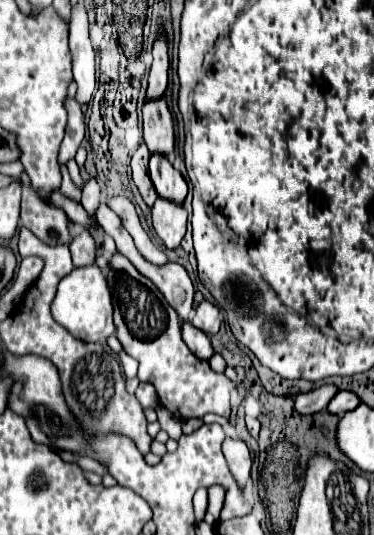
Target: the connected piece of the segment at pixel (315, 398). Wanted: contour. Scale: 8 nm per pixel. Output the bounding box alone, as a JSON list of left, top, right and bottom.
[294,384,338,414]

